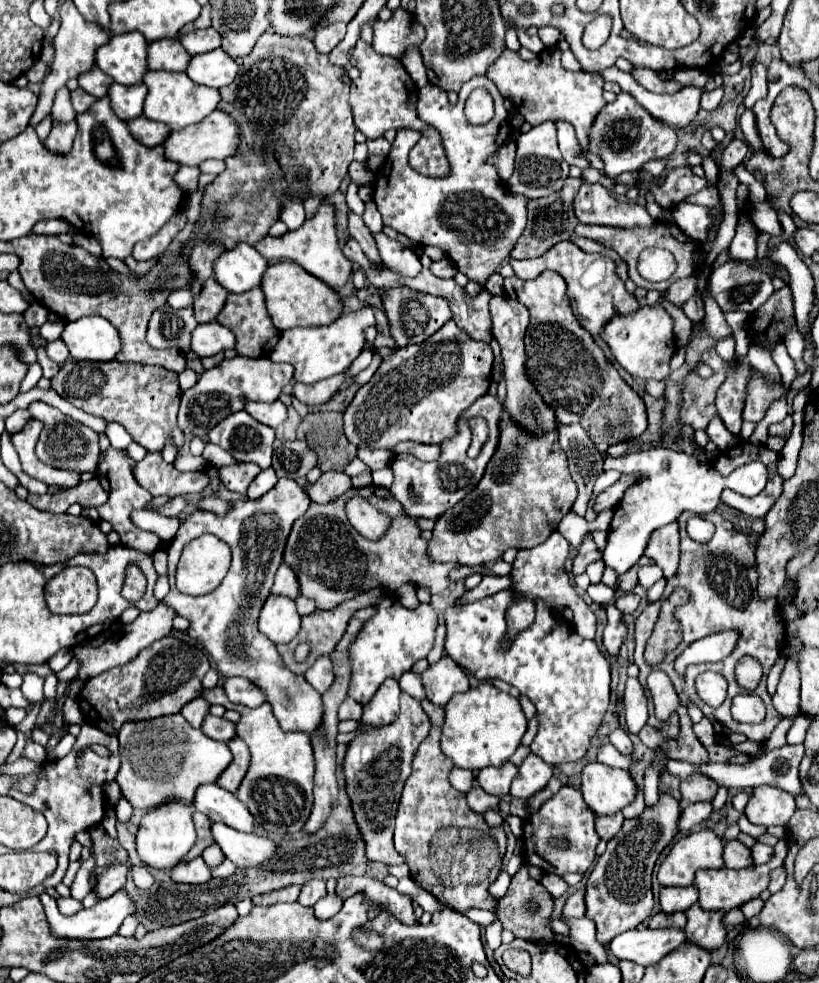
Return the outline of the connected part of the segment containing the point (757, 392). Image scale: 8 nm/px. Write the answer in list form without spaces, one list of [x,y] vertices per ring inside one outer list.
[[[755,372],[755,376],[749,382],[749,392],[747,392],[747,400],[745,400],[745,408],[743,408],[743,420],[755,420],[761,422],[769,404],[783,396],[785,388],[783,384],[779,386],[767,386],[767,382],[763,380],[761,372]]]

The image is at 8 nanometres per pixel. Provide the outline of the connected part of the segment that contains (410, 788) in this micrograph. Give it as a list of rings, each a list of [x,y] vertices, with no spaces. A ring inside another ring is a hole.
[[[425,699],[420,702],[431,722],[430,732],[419,744],[413,756],[413,772],[405,782],[403,796],[399,802],[397,818],[395,818],[395,848],[399,854],[407,858],[413,880],[431,892],[439,900],[447,900],[447,904],[455,910],[483,908],[495,910],[497,900],[489,894],[489,886],[497,880],[501,870],[503,854],[505,854],[505,832],[503,826],[489,828],[483,824],[483,818],[475,816],[465,800],[465,794],[451,788],[447,776],[453,768],[453,762],[441,752],[440,738],[443,726],[443,708]],[[445,828],[453,828],[457,832],[457,858],[455,868],[443,866],[441,874],[433,872],[431,866],[431,840]]]

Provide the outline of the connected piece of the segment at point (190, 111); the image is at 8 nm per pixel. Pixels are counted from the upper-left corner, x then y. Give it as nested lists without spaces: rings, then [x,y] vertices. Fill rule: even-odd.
[[[145,72],[145,86],[147,86],[147,98],[145,98],[145,104],[143,104],[143,116],[149,118],[149,120],[155,120],[155,122],[163,122],[171,128],[185,128],[189,124],[195,124],[195,122],[201,122],[205,116],[209,116],[221,96],[215,88],[209,88],[209,86],[201,86],[201,84],[195,84],[193,80],[189,80],[183,72],[181,74],[173,74],[173,72]]]

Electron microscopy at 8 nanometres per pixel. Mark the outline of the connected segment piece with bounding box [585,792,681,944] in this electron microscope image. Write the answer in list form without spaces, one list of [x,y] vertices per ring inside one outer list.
[[[659,792],[655,806],[645,808],[635,820],[625,820],[621,830],[607,842],[605,854],[597,860],[593,872],[589,874],[585,892],[585,916],[593,918],[597,924],[597,940],[601,944],[609,944],[613,936],[637,928],[651,914],[651,872],[661,850],[679,832],[677,818],[681,818],[681,802],[665,792]]]

